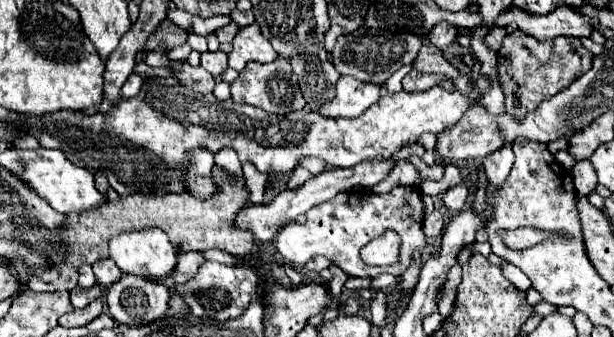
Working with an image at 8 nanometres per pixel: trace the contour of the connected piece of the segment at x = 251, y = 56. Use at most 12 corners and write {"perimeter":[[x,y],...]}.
{"perimeter":[[257,23],[241,27],[231,45],[229,67],[277,59]]}

